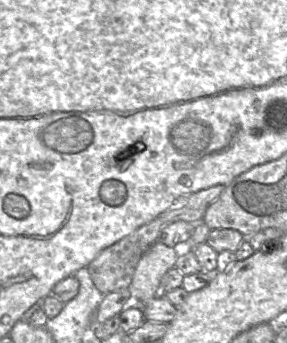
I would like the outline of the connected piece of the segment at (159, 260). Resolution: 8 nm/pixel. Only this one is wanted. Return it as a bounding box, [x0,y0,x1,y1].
[129,241,177,306]

